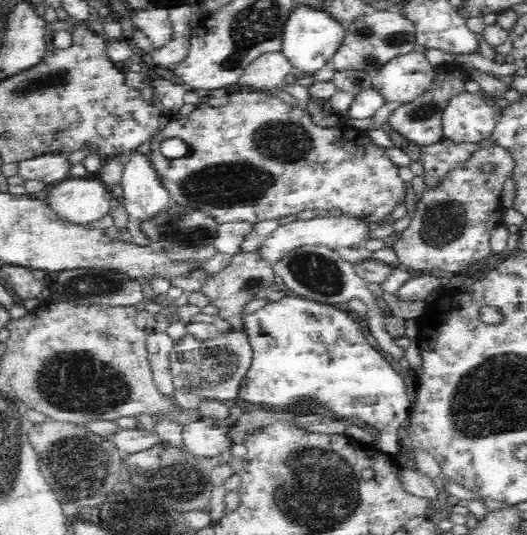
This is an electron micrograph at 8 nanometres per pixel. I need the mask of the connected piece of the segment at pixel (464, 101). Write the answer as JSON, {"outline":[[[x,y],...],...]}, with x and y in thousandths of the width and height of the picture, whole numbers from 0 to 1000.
{"outline":[[[875,174],[843,204],[843,258],[860,265],[918,269],[932,256],[943,226],[937,204],[920,183],[890,174]]]}

